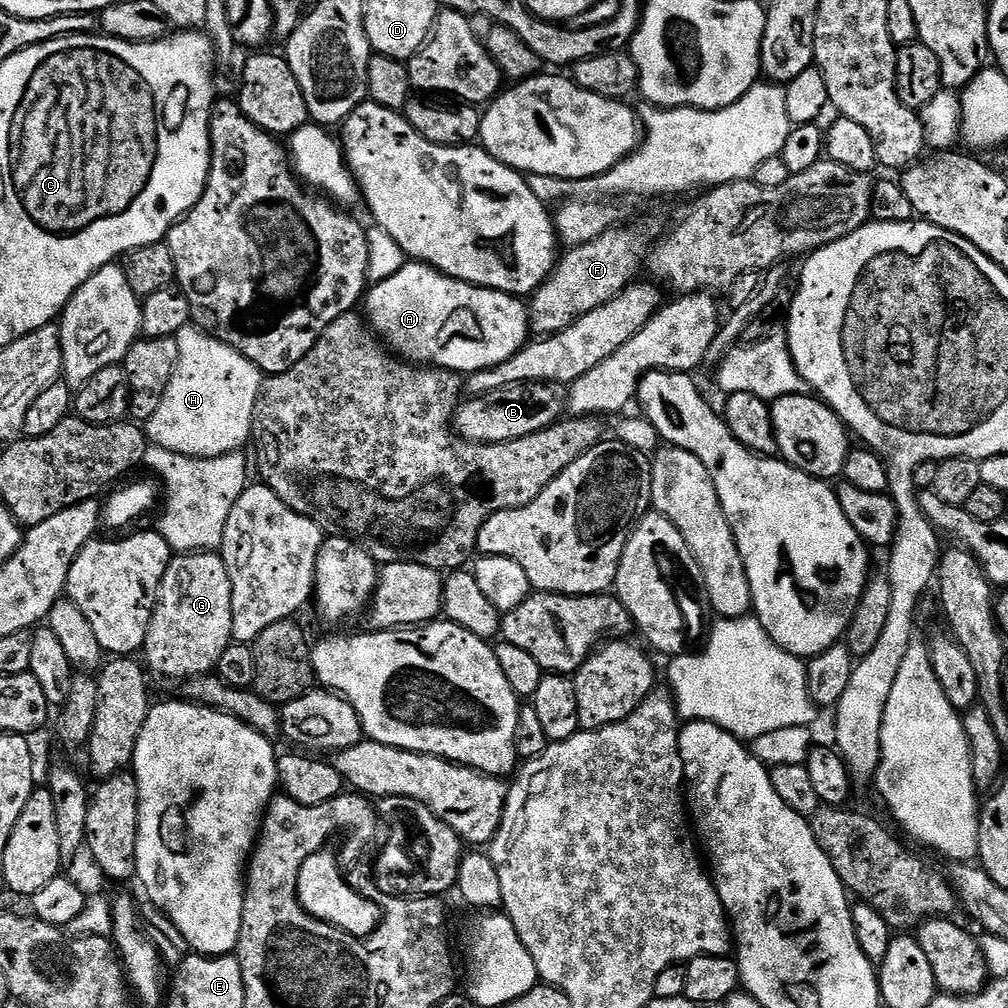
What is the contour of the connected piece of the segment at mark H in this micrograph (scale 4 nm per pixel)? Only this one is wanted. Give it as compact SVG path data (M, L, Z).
M189 326L178 330L178 334L175 336L178 342L178 366L174 370L174 374L170 378L170 386L166 386L166 394L160 399L159 404L155 408L151 409L150 415L152 416L146 423L146 435L155 447L165 448L171 452L177 452L183 456L196 456L199 460L202 458L218 458L224 456L227 452L239 452L245 445L249 443L252 434L252 419L254 418L254 406L256 405L256 399L260 393L260 386L262 383L262 373L258 366L254 366L254 362L250 362L244 357L238 350L231 348L229 344L224 344L220 340L214 339L213 336L209 336L203 328L199 326Z

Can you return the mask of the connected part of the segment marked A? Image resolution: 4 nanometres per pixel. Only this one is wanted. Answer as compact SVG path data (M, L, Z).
M405 263L392 277L373 283L366 292L367 304L366 320L373 333L397 357L420 366L443 368L457 374L485 372L518 354L530 340L528 310L523 299L444 276L429 264Z

